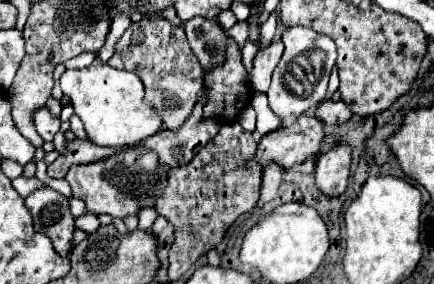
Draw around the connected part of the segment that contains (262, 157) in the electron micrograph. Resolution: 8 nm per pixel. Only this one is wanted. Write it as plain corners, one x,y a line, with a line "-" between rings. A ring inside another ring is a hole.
299,117
291,125
279,127
277,131
267,133
257,147
257,161
261,165
275,161
283,169
291,169
297,163
303,163
307,157
319,151
319,145
325,137
325,125
319,117

